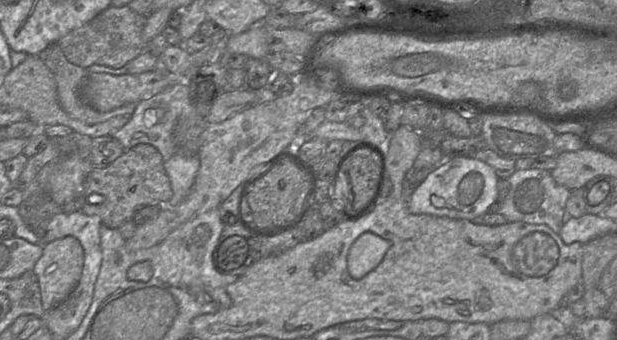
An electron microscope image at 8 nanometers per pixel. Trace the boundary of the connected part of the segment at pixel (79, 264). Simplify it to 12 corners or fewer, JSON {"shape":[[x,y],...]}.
{"shape":[[72,236],[43,245],[34,265],[42,306],[78,284],[84,250]]}

